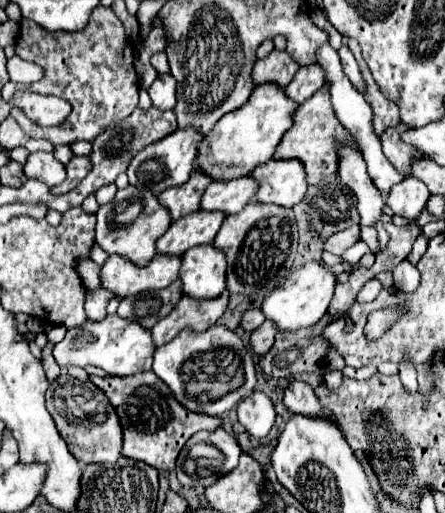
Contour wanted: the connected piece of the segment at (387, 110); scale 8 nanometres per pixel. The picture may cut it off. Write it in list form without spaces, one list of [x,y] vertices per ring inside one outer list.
[[[348,40],[348,46],[354,52],[354,56],[358,60],[358,66],[360,66],[360,72],[362,72],[366,84],[368,84],[368,94],[364,98],[374,108],[374,130],[376,130],[376,134],[382,134],[386,128],[390,128],[390,126],[394,126],[394,124],[400,122],[400,118],[398,118],[398,106],[390,104],[390,100],[386,100],[380,94],[380,90],[378,90],[378,86],[376,86],[376,82],[374,82],[374,78],[370,74],[370,68],[366,66],[366,62],[364,62],[364,58],[360,54],[358,42],[356,40]]]

